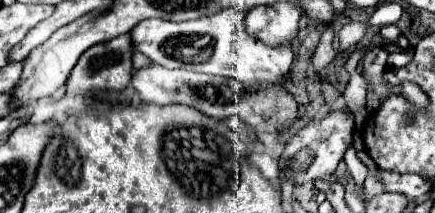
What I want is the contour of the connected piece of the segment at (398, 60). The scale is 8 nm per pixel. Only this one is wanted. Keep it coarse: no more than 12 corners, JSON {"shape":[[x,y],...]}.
{"shape":[[414,48],[389,54],[388,65],[395,68],[407,65],[414,56]]}

